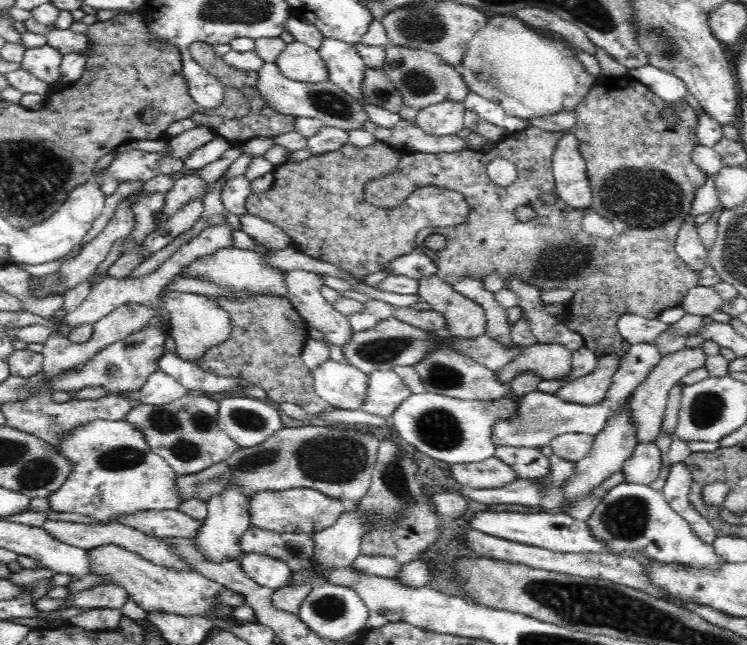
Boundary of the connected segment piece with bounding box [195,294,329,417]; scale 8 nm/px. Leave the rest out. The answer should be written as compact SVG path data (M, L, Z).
M262 294L245 301L207 297L228 312L233 329L228 339L208 348L204 358L195 364L216 376L243 377L251 381L265 390L268 400L275 405L293 402L314 417L328 408L329 404L316 394L313 371L306 367L301 356L309 337L308 326L287 297L270 299Z

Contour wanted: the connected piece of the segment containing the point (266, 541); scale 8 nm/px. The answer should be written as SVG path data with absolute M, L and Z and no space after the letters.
M248 528L240 536L240 550L244 554L256 552L283 561L292 571L302 572L312 568L314 556L312 534L270 532L261 528Z

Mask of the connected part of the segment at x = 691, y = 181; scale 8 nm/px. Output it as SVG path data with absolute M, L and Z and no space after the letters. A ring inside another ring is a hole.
M628 75L613 77L610 84L594 86L584 96L584 100L580 100L576 112L577 124L568 133L578 139L582 159L587 164L593 199L586 210L570 208L559 196L554 204L538 200L538 195L542 192L556 193L553 157L557 143L566 133L553 134L536 127L510 132L507 137L495 142L494 148L486 155L480 155L474 150L401 154L394 172L366 183L364 198L375 206L394 209L417 188L434 185L459 192L468 203L468 219L462 225L454 227L422 229L416 237L417 249L428 255L438 267L436 275L451 285L466 275L483 280L490 273L500 273L505 286L508 286L514 275L518 275L540 292L547 288L568 288L573 292L573 297L564 316L560 316L560 321L584 337L584 346L596 358L602 354L617 354L620 362L626 353L621 348L623 336L617 329L617 320L626 313L656 319L661 310L680 305L690 288L698 285L698 280L702 278L702 273L690 269L675 251L678 231L690 216L694 193L707 179L707 174L692 159L699 144L696 132L699 118L685 101L670 105ZM665 108L670 108L679 117L676 124L663 120L661 113ZM499 157L516 165L516 182L510 186L498 186L488 176L488 164ZM522 207L530 207L536 212L534 221L519 222L514 212ZM588 212L600 212L614 224L612 238L590 236L582 230L582 216ZM429 234L443 234L446 237L447 243L443 250L432 251L426 247L424 238Z

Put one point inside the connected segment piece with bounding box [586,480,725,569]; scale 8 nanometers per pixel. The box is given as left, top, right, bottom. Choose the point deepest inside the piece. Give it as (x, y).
(631, 518)

